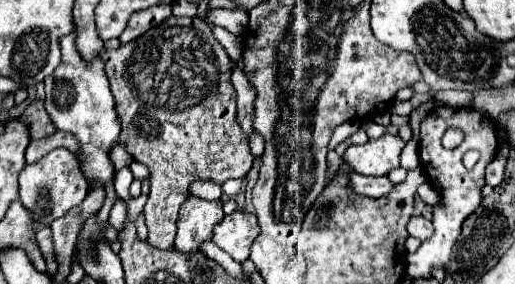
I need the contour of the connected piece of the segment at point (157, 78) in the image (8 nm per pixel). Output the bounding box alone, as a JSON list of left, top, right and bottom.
[106,16,254,250]

